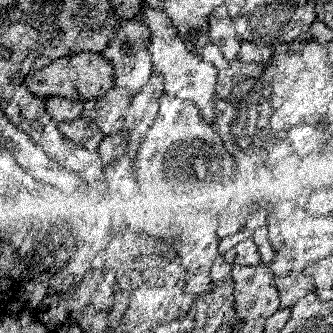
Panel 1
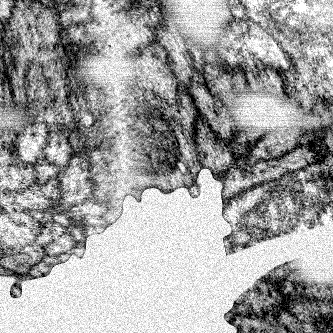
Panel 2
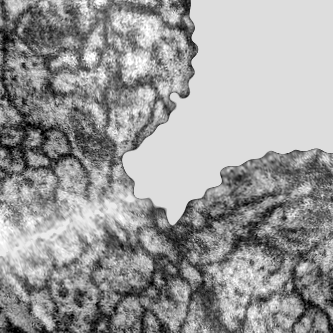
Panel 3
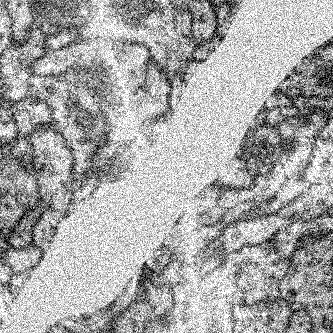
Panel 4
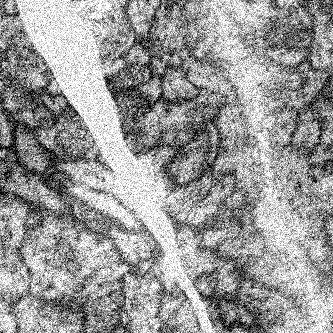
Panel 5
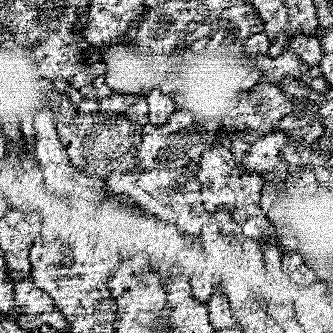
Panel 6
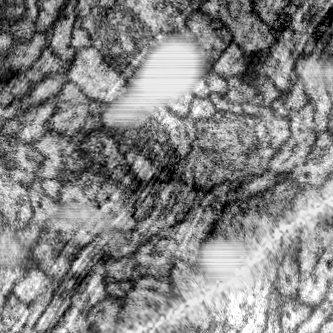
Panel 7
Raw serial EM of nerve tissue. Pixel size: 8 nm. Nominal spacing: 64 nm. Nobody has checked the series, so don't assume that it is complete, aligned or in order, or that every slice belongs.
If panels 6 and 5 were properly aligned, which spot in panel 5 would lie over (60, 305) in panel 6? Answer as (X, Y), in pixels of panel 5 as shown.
(60, 309)

